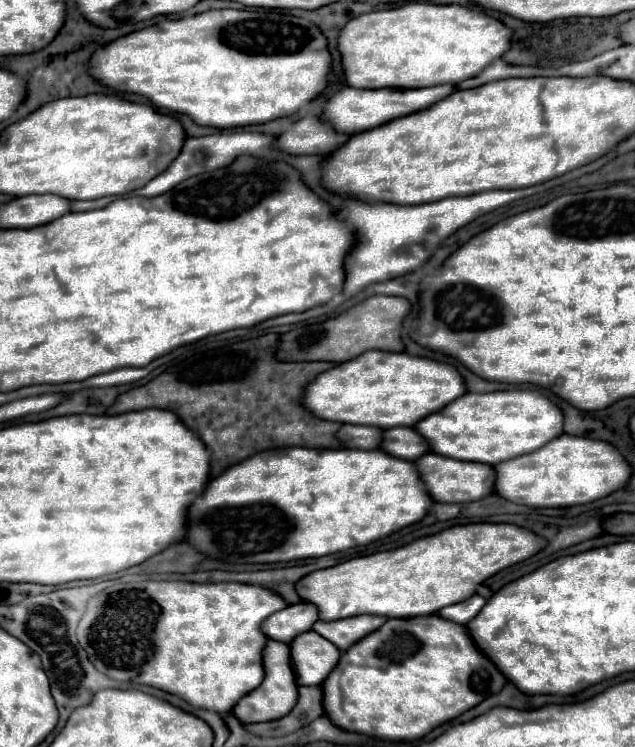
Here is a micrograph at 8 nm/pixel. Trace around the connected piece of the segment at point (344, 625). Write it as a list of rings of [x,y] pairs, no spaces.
[[[355,615],[351,619],[337,619],[337,621],[317,621],[313,629],[335,643],[341,651],[347,651],[351,643],[357,643],[363,639],[363,635],[369,635],[371,631],[377,631],[387,619],[379,619],[379,615]]]

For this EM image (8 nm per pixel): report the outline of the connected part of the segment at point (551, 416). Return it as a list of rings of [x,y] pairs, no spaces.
[[[495,391],[495,393],[465,393],[443,411],[427,415],[415,423],[415,431],[431,443],[431,451],[459,461],[481,461],[495,465],[519,455],[537,451],[545,443],[563,433],[563,413],[545,395],[537,391]]]

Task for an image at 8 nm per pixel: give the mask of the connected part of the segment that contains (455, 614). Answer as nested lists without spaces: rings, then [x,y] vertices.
[[[473,595],[473,597],[465,599],[463,603],[455,603],[455,605],[451,605],[451,607],[445,607],[443,611],[439,611],[439,615],[441,615],[443,619],[449,619],[449,621],[455,621],[455,623],[465,625],[465,623],[469,623],[469,621],[483,609],[485,603],[487,603],[485,597]]]

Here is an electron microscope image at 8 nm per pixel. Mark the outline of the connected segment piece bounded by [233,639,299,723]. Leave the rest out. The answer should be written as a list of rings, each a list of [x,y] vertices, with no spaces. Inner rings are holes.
[[[269,639],[267,647],[263,651],[263,665],[265,665],[265,679],[263,683],[251,691],[249,695],[245,695],[233,709],[235,717],[241,723],[261,723],[261,721],[275,721],[285,717],[297,703],[297,683],[295,683],[295,675],[291,671],[291,651],[287,651],[287,643]]]

